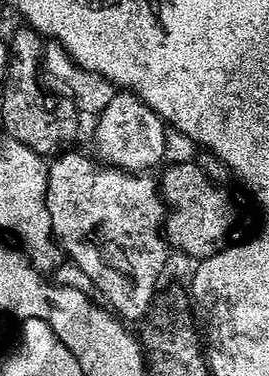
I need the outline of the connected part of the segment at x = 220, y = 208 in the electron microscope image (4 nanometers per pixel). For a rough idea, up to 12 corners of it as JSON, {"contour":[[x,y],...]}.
{"contour":[[198,163],[161,176],[167,243],[198,262],[227,247],[235,204]]}

